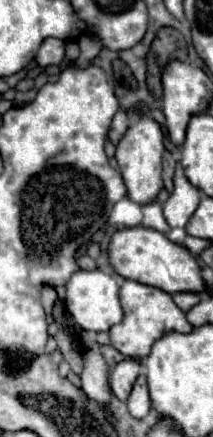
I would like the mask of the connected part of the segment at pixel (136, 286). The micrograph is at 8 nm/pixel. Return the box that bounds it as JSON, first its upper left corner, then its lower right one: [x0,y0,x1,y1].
[110,280,192,360]

